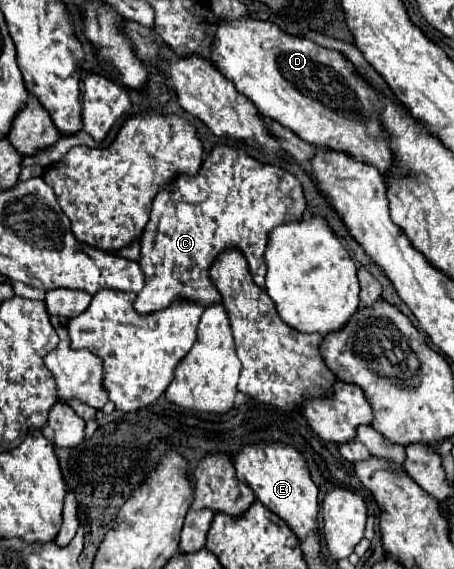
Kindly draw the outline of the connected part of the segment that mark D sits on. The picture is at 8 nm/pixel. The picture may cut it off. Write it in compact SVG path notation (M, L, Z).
M242 16L238 20L218 18L212 34L212 62L214 66L242 92L246 98L254 102L262 116L268 116L282 126L296 132L302 140L314 146L328 146L334 150L344 150L352 154L356 160L374 164L382 174L394 174L394 158L388 146L388 136L378 122L378 112L382 104L376 92L364 84L354 74L352 64L336 50L328 50L312 40L302 36L286 34L278 24L270 20L260 20L252 16Z

